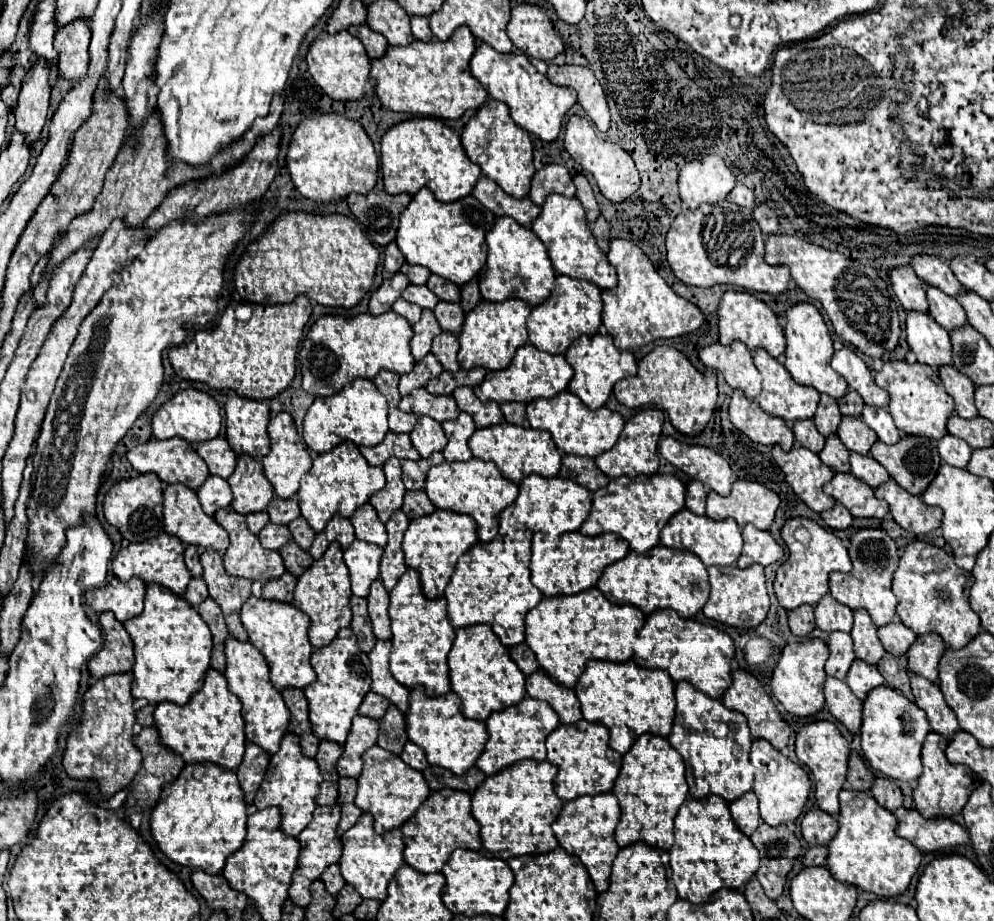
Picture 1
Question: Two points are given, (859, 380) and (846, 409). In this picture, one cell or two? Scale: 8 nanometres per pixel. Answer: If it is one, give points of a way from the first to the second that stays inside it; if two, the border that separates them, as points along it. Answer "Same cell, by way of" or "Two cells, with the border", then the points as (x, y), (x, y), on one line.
Two cells, with the border (848, 389), (854, 389), (855, 391), (857, 391), (857, 393), (861, 395), (863, 401), (866, 404)

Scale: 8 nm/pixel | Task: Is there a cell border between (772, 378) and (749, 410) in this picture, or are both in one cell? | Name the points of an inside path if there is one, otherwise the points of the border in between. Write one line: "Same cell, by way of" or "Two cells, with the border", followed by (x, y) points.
Two cells, with the border (755, 399), (755, 401), (758, 401), (761, 409), (766, 411), (766, 414), (776, 415), (778, 418), (783, 418), (789, 423)

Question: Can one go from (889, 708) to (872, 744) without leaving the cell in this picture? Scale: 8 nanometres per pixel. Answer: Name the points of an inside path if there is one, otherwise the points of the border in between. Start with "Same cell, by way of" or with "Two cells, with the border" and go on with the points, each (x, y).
Same cell, by way of (889, 745)

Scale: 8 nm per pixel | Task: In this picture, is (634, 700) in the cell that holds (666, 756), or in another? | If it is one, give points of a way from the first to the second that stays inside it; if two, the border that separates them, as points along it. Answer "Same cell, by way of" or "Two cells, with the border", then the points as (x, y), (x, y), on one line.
Two cells, with the border (622, 756), (627, 751), (629, 751), (631, 745), (633, 745), (634, 743), (634, 740), (637, 739), (639, 735), (653, 734), (667, 738)

